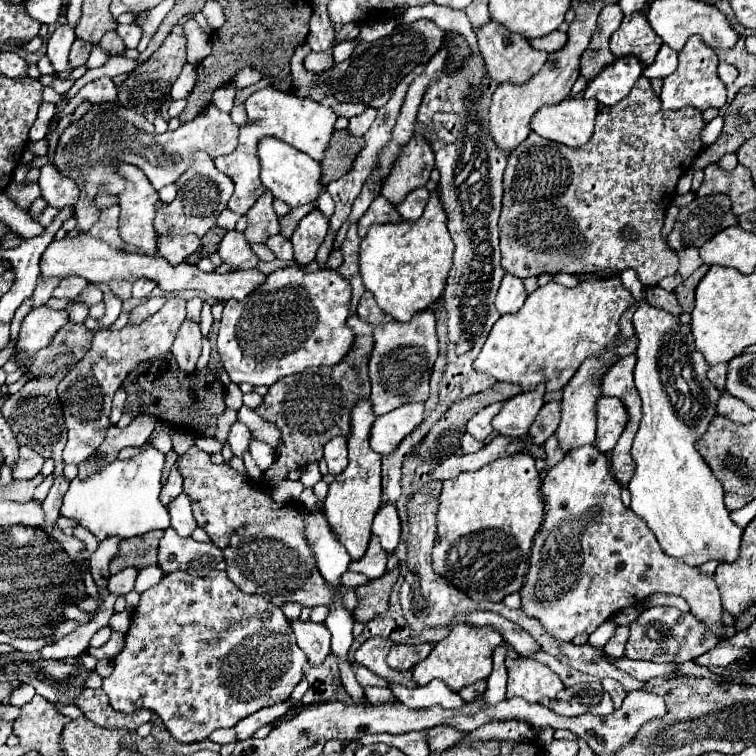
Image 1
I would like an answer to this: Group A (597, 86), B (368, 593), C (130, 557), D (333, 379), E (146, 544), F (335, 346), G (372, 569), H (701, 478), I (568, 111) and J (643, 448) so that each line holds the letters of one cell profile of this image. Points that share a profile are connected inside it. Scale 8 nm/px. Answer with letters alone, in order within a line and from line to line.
A
B
C E
D
F
G
H J
I

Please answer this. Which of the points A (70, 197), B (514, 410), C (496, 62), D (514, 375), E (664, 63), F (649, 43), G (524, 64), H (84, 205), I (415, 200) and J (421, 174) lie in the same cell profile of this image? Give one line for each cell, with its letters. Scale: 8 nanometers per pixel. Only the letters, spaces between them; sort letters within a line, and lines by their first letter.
A
B
C G
D
E
F
H
I
J

